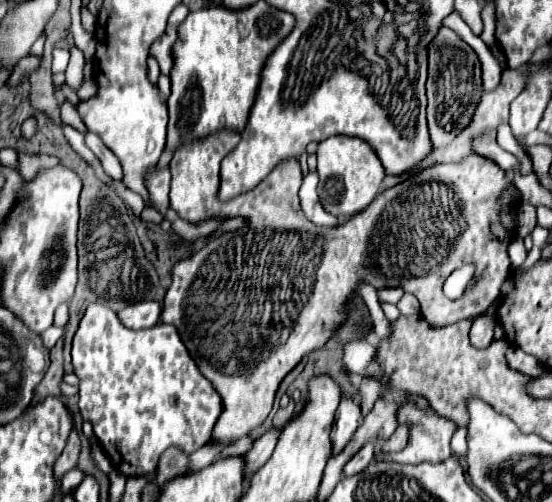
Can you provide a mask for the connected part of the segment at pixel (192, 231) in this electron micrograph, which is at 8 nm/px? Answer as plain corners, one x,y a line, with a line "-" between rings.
172,209
168,210
164,219
168,220
172,224
172,230
175,233
189,241
195,241
199,237
210,235
226,221
220,219
209,220
200,224
193,224
182,220

